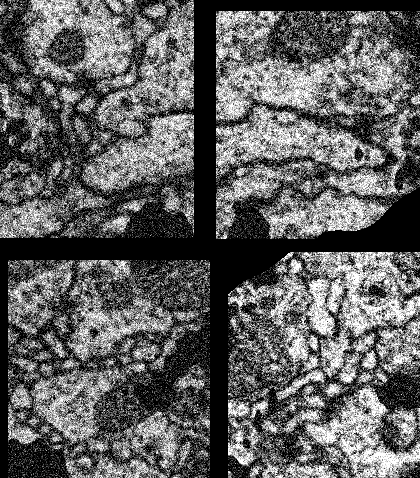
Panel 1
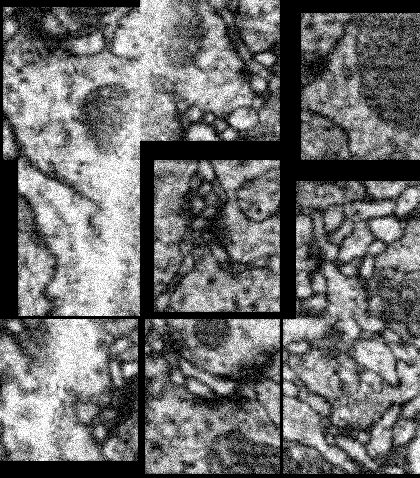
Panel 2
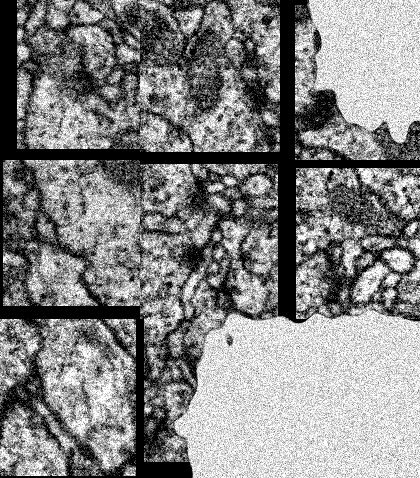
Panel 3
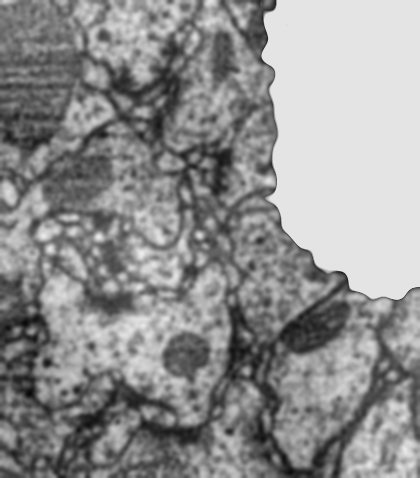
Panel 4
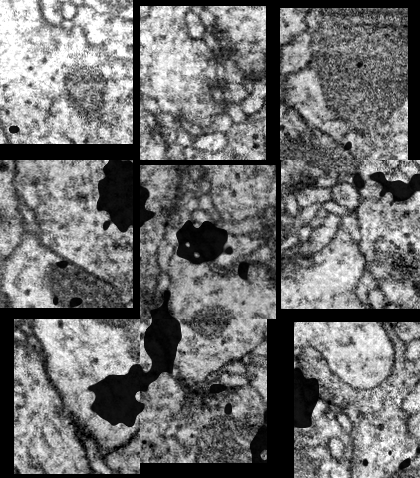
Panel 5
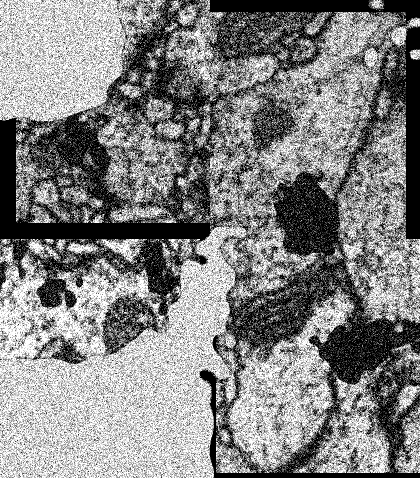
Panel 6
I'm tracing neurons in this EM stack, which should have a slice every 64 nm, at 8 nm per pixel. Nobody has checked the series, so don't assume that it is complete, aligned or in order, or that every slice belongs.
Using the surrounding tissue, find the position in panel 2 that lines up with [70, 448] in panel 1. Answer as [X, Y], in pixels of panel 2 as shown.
[178, 108]

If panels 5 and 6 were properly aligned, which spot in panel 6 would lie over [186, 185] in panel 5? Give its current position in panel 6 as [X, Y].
[196, 173]

